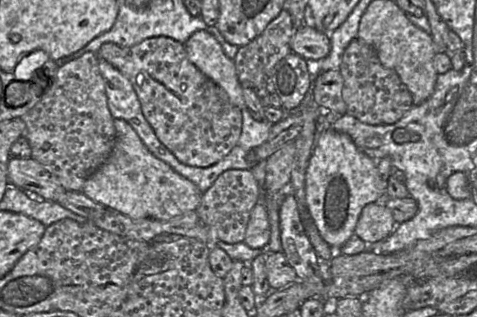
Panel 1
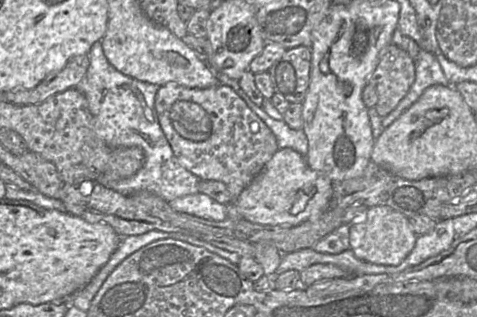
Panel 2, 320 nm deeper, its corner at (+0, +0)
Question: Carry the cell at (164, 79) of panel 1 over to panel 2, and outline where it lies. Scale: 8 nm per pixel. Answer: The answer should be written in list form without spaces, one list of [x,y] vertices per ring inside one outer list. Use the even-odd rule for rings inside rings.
[[[169,82],[158,88],[155,109],[179,163],[200,180],[223,182],[236,202],[240,193],[279,150],[270,128],[229,86],[189,88]]]

